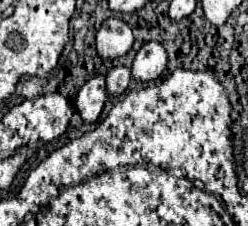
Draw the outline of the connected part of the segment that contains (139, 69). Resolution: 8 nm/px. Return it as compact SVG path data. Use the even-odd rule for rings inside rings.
M148 42L138 50L132 62L132 76L140 82L156 80L166 70L166 62L168 62L168 56L162 44Z

